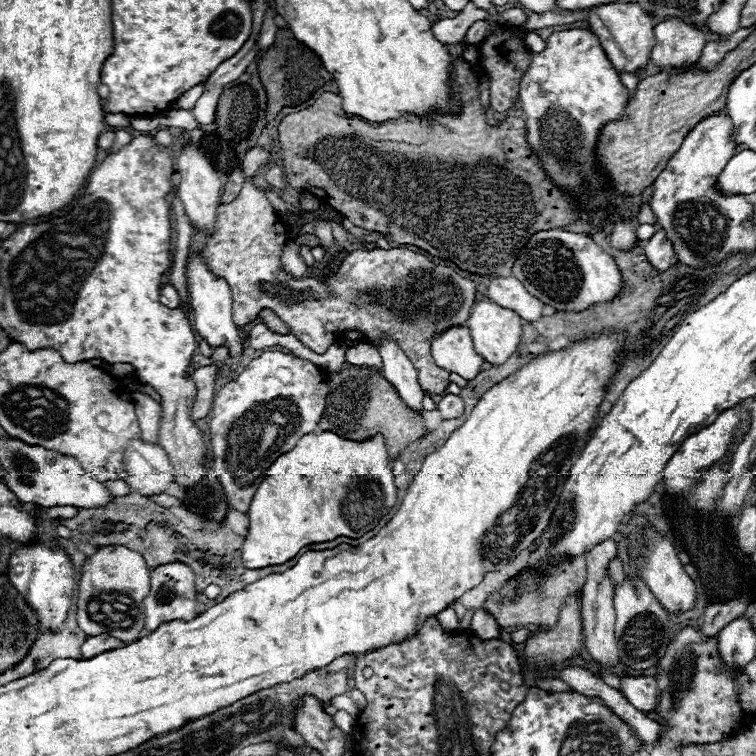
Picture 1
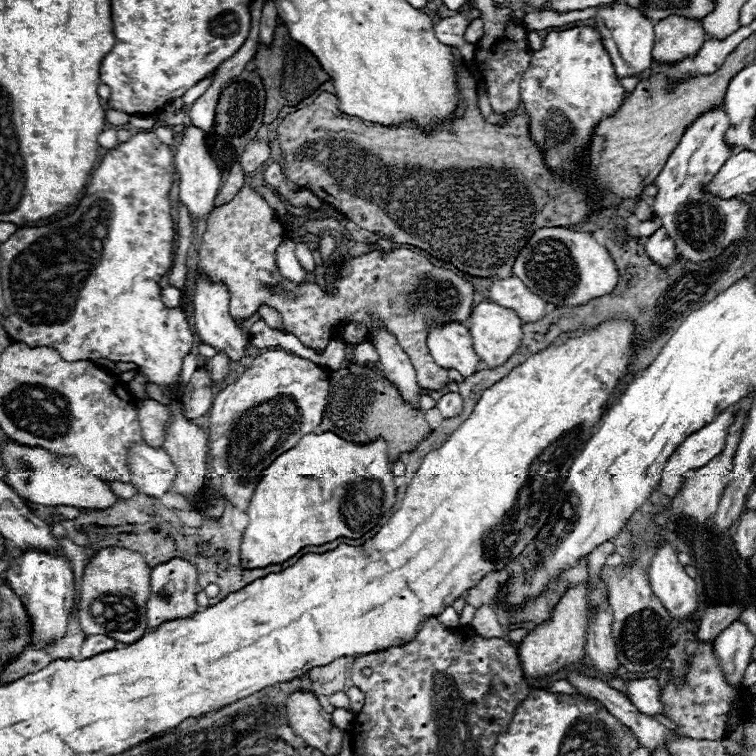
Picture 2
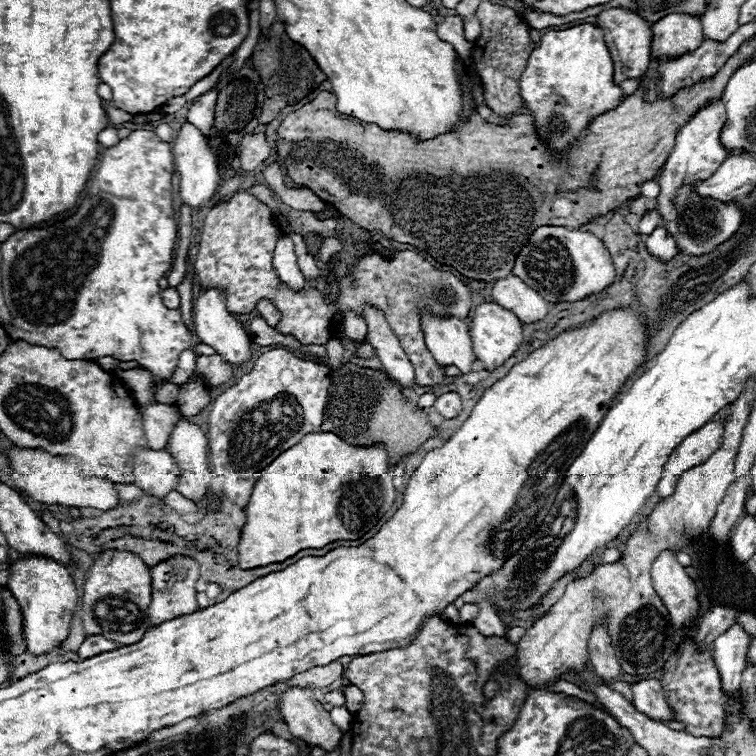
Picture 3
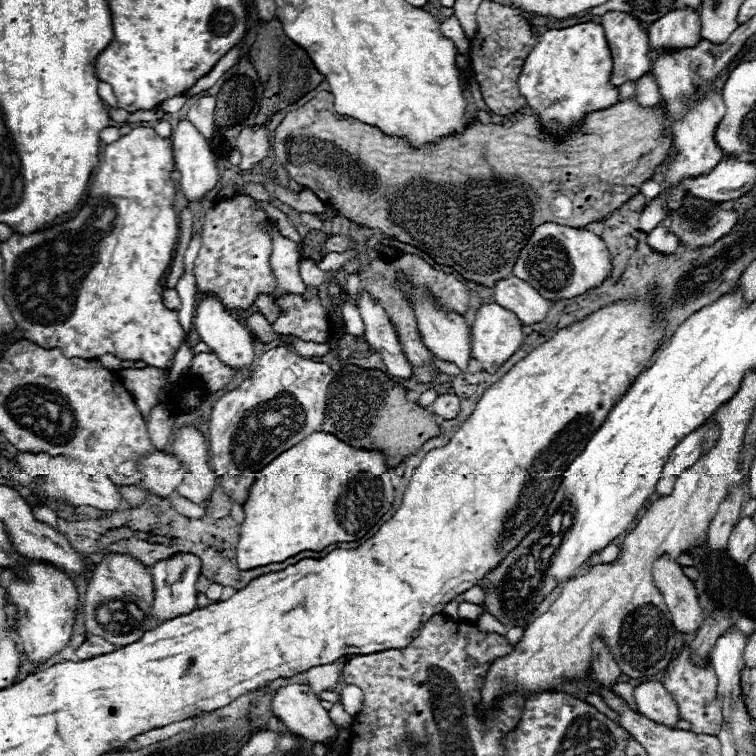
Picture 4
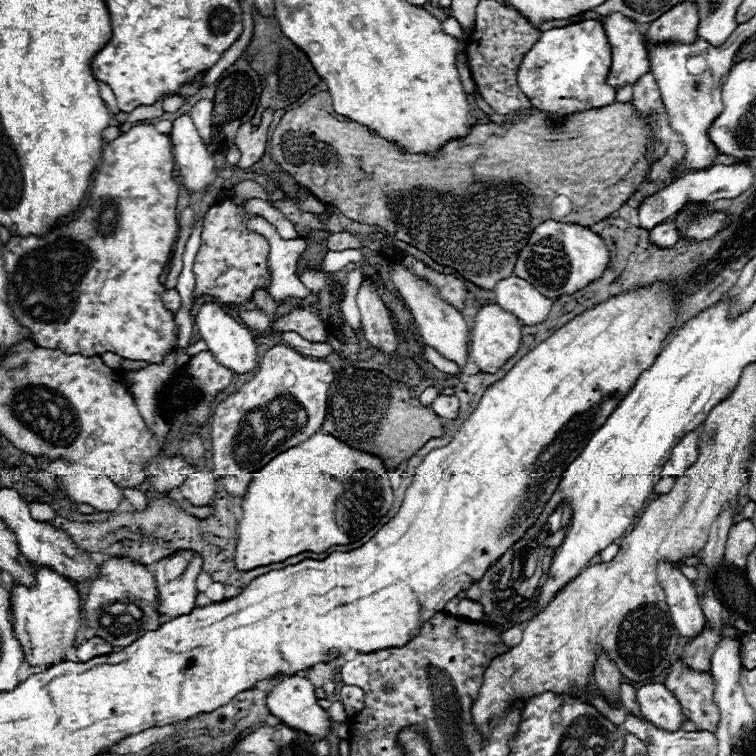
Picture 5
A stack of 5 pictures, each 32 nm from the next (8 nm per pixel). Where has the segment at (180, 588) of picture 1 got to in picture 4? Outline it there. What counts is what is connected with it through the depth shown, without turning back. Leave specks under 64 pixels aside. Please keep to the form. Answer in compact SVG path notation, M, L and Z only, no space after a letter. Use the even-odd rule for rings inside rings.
M176 554L168 560L160 560L152 566L152 580L154 580L154 604L152 614L158 622L172 620L182 614L190 614L198 608L196 604L196 580L200 576L200 560L192 554Z

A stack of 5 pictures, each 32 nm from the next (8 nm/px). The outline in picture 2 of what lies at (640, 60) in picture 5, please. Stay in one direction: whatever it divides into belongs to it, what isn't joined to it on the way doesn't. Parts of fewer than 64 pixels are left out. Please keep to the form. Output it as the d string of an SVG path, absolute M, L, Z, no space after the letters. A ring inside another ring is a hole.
M616 2L600 8L592 20L594 28L600 32L600 38L606 46L606 52L614 64L618 78L636 76L638 72L644 72L652 64L650 52L654 46L654 22L648 20L638 8Z

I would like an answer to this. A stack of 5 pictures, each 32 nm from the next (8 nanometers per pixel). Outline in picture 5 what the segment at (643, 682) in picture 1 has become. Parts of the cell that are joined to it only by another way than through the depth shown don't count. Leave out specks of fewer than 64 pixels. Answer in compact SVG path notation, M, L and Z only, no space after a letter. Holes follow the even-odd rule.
M648 682L636 690L636 700L640 704L640 712L646 720L650 720L654 726L676 732L680 730L684 716L680 710L678 700L672 696L670 690L666 690L660 682Z

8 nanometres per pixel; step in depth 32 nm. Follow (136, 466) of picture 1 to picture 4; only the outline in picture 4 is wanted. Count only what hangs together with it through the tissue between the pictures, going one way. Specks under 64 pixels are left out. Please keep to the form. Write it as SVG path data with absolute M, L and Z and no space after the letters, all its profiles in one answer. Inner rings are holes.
M162 450L146 454L138 462L138 486L160 498L166 498L184 480L184 474L184 466L172 454Z

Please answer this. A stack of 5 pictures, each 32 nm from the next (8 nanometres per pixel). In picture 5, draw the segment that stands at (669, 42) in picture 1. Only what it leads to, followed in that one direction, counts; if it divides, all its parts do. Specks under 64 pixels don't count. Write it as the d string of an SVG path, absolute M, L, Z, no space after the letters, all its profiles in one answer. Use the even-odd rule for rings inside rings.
M678 4L658 20L650 22L646 36L652 42L684 42L692 44L698 40L698 12L694 4Z

